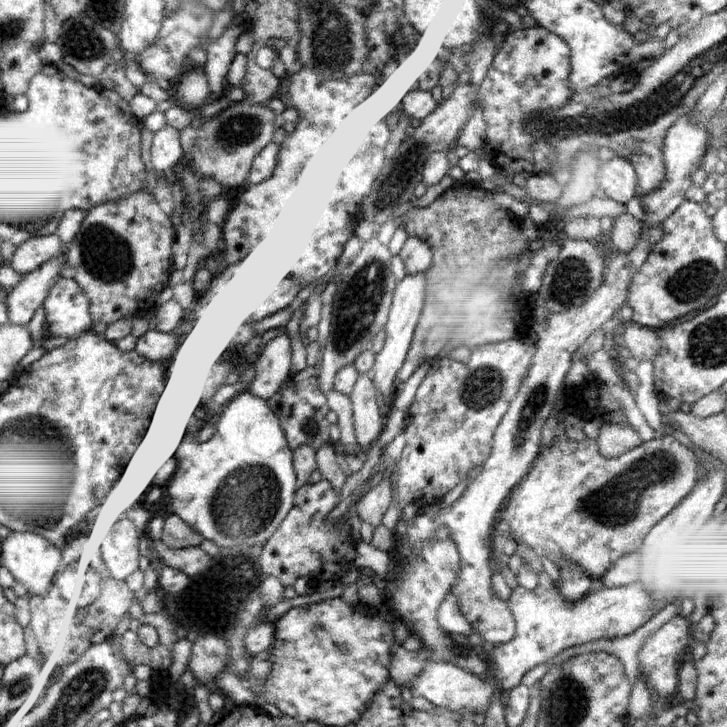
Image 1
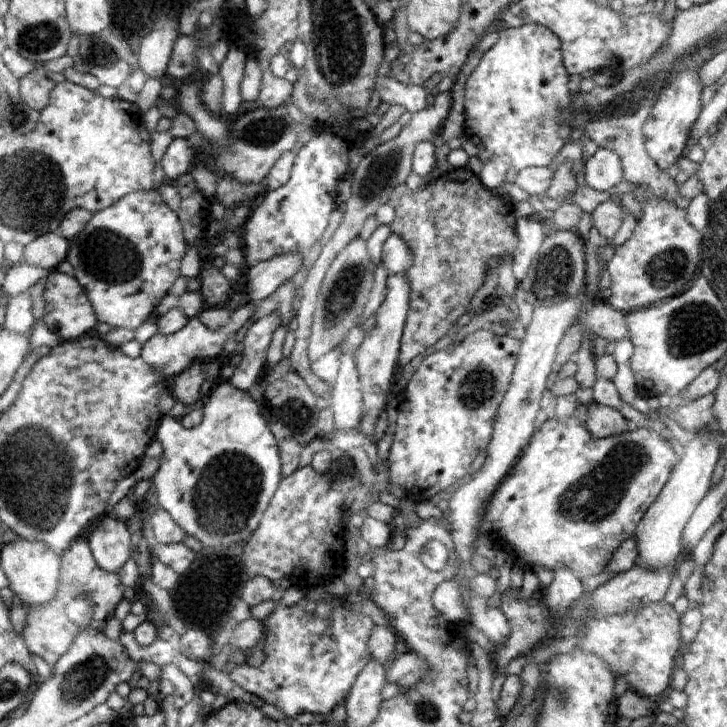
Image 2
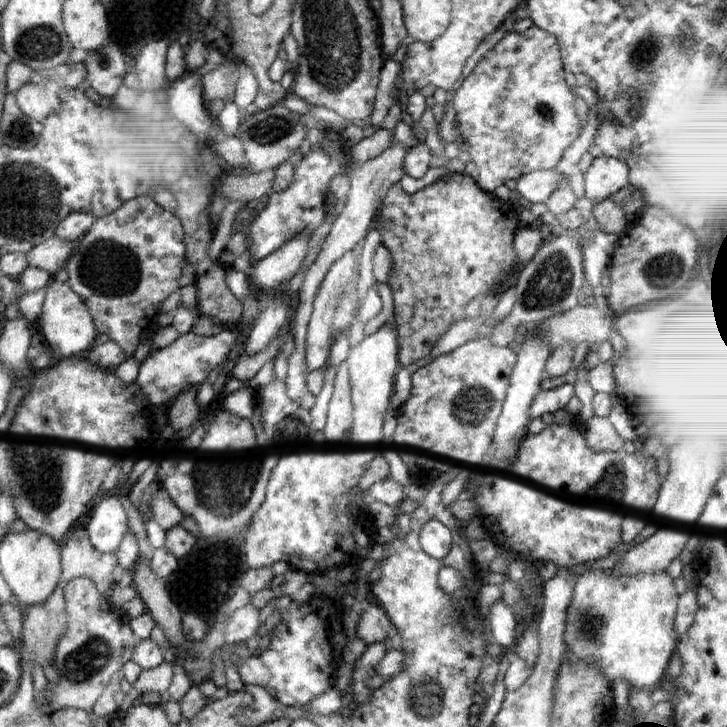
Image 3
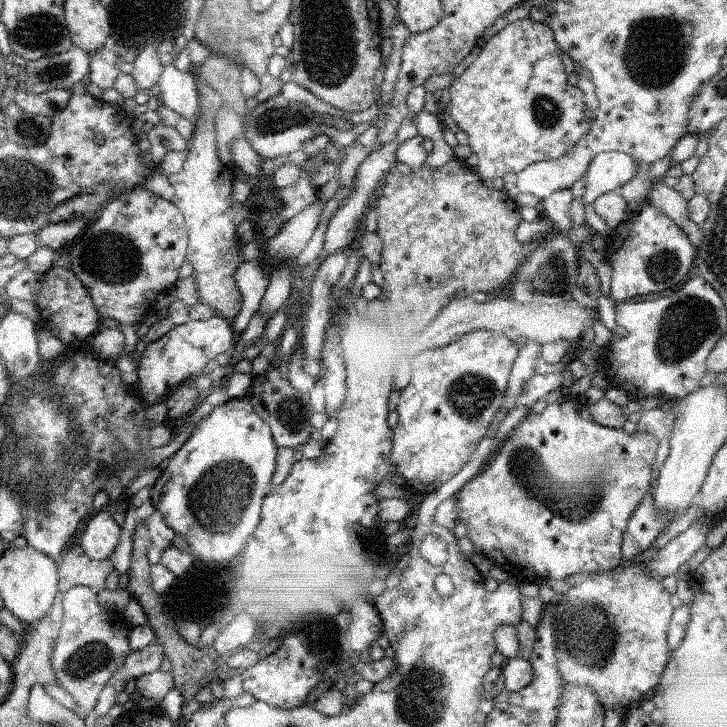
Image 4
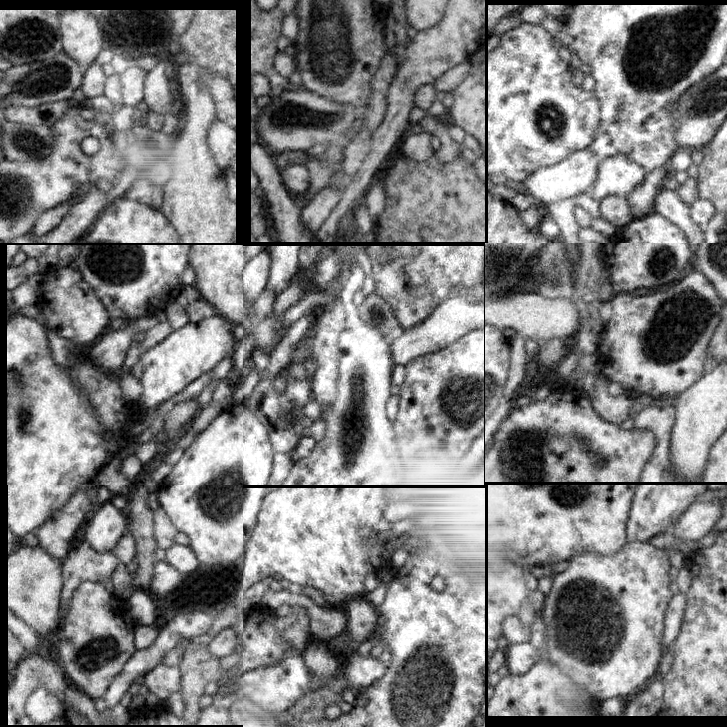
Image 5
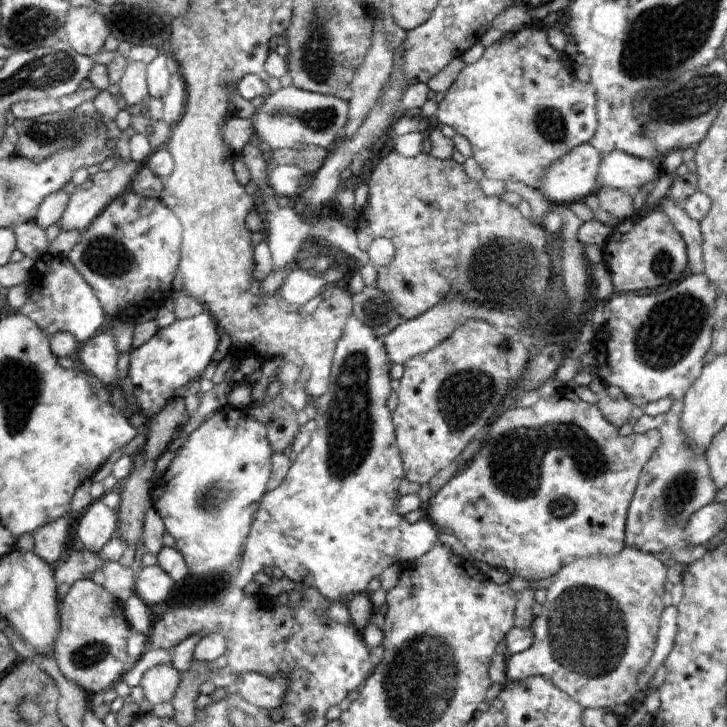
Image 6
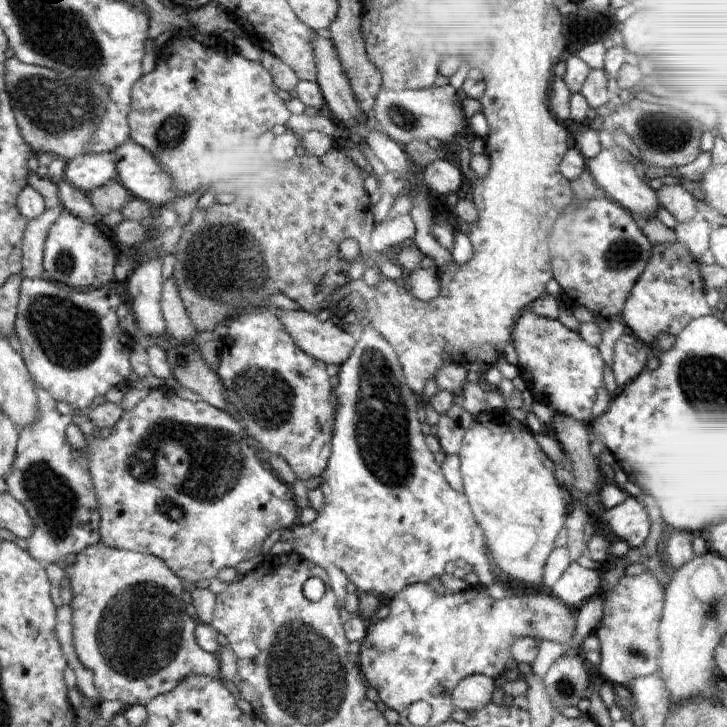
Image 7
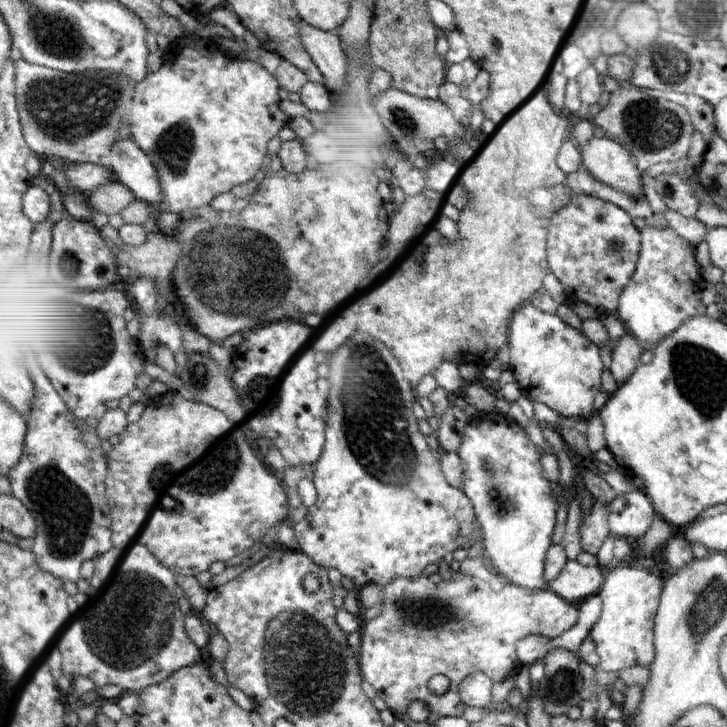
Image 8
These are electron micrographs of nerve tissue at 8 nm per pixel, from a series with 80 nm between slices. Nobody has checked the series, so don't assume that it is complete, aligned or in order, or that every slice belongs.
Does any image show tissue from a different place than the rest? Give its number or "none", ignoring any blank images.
none

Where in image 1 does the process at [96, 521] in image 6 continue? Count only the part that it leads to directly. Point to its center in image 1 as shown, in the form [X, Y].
[118, 544]

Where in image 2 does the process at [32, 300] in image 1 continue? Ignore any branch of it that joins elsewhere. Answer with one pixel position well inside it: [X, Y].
[19, 320]

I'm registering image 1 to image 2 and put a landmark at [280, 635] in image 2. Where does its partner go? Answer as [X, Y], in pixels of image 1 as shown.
[290, 641]

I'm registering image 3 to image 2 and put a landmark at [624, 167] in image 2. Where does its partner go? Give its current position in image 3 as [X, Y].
[623, 172]

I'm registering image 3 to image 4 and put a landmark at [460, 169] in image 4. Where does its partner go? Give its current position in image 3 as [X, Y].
[459, 177]

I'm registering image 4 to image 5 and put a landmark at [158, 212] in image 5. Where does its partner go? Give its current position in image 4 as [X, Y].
[165, 203]

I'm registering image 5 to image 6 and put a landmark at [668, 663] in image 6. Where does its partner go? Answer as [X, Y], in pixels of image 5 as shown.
[670, 651]

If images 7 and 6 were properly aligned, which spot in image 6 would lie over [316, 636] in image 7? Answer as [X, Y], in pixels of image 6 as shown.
[410, 636]

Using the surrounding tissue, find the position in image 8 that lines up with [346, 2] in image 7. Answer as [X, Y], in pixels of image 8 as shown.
[352, 7]

